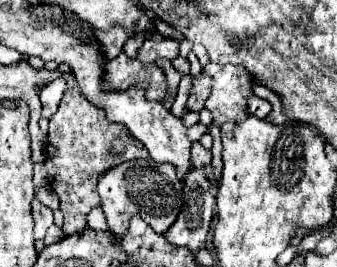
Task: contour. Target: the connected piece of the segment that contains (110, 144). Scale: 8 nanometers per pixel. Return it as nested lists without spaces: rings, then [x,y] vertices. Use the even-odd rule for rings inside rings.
[[[69,88],[59,104],[59,110],[49,122],[49,146],[47,146],[47,172],[53,182],[51,188],[61,200],[61,212],[65,216],[63,234],[79,236],[85,232],[87,214],[91,208],[99,206],[97,180],[107,170],[119,166],[125,160],[149,158],[147,148],[125,130],[123,124],[113,124],[103,116],[103,110],[97,110],[77,88]]]

